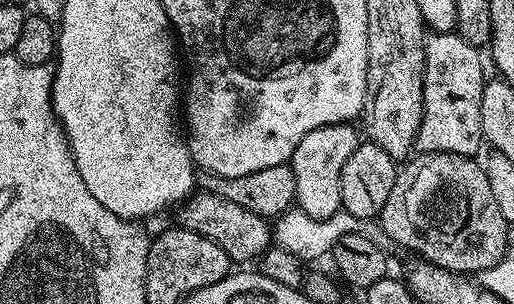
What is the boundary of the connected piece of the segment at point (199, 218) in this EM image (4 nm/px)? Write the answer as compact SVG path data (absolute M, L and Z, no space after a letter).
M195 192L177 206L176 212L178 212L177 224L181 228L196 231L212 239L227 253L231 262L257 262L262 252L271 248L272 229L267 218L252 215L252 211L244 211L244 207L239 207L237 203L232 203L229 199L217 197L214 193Z

